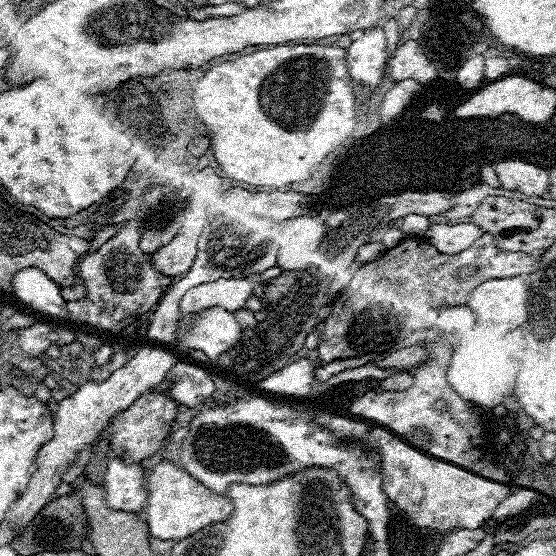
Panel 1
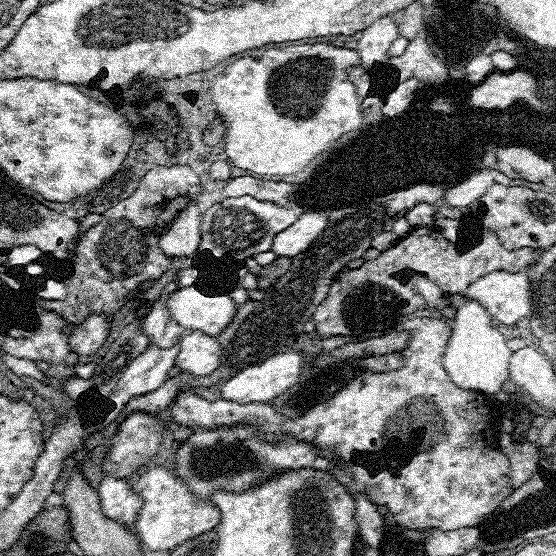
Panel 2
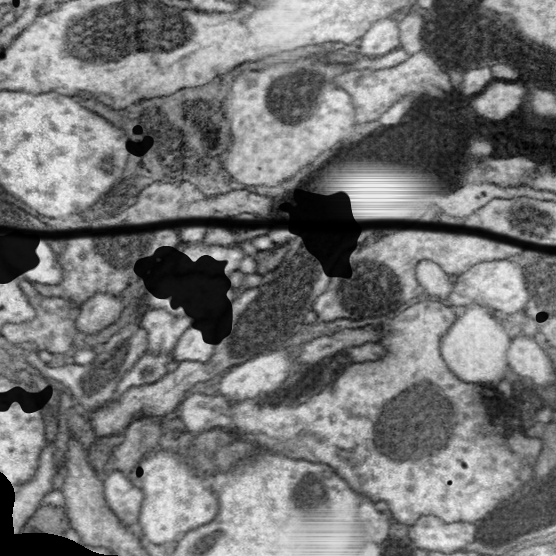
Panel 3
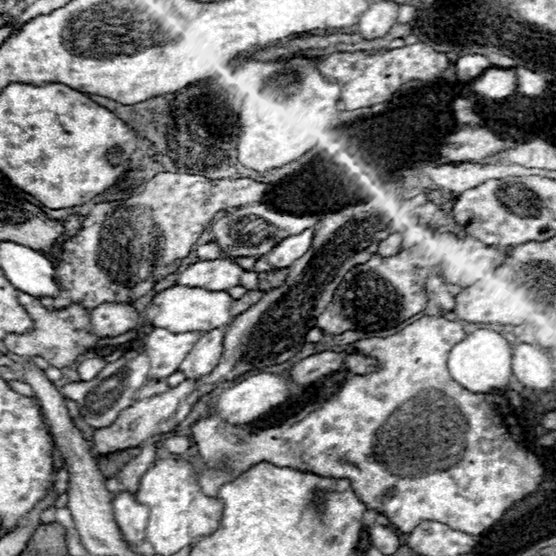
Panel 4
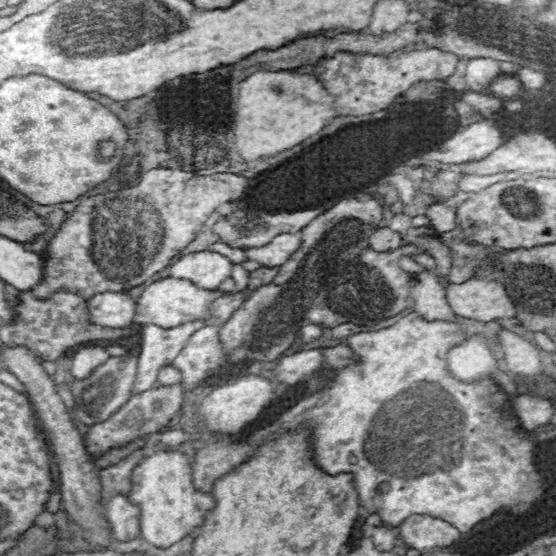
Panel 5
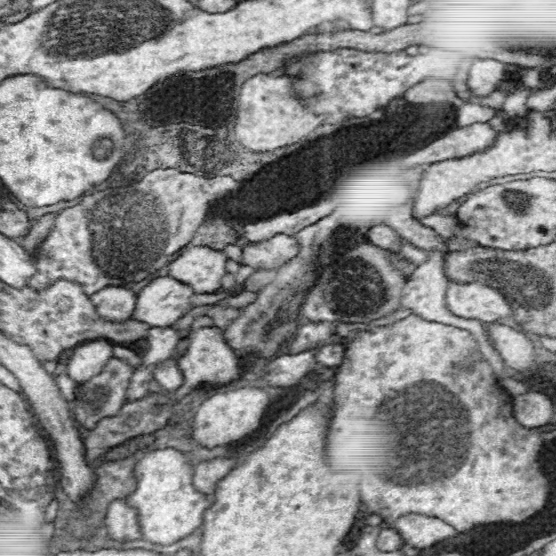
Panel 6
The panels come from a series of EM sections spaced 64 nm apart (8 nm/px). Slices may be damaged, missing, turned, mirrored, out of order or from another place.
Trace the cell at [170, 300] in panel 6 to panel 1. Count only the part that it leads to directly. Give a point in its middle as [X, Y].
[215, 331]

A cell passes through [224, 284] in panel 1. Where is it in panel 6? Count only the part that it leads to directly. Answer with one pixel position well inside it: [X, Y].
[203, 268]

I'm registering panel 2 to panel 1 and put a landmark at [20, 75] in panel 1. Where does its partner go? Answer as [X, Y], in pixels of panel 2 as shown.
[17, 64]

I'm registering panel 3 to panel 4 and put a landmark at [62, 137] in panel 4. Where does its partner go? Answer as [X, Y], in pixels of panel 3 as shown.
[55, 145]

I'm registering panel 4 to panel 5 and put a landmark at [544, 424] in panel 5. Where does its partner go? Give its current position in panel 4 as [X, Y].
[550, 428]

